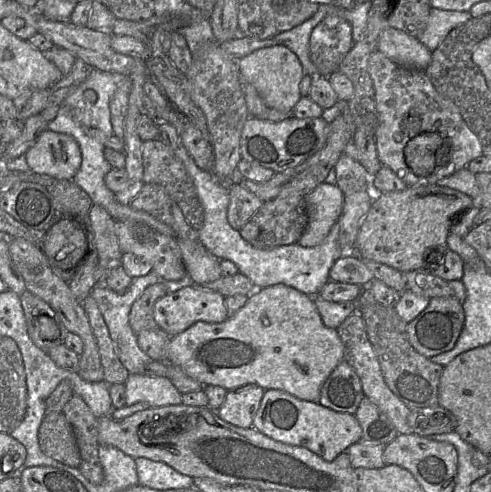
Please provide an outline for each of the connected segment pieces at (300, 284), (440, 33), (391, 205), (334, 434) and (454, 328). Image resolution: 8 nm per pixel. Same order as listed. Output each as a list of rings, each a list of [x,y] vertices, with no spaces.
[[[184,145],[178,147],[175,154],[191,176],[203,206],[204,221],[197,234],[199,241],[210,253],[219,260],[230,260],[235,263],[239,273],[245,275],[256,288],[284,284],[313,297],[318,295],[330,280],[329,272],[333,264],[346,254],[339,243],[341,229],[339,220],[331,228],[328,236],[315,247],[303,247],[295,243],[271,249],[256,248],[243,239],[240,232],[232,228],[228,222],[227,212],[230,203],[228,188],[223,187],[211,171],[200,169]]]
[[[430,9],[428,23],[419,40],[433,52],[446,38],[448,33],[472,18],[469,11]]]
[[[437,184],[428,185],[428,186],[420,186],[420,187],[408,187],[407,189],[403,191],[374,193],[374,198],[373,198],[371,207],[366,217],[361,223],[361,226],[360,226],[360,229],[359,229],[359,232],[358,232],[358,235],[355,241],[354,253],[356,253],[361,259],[373,260],[373,261],[388,265],[392,268],[399,270],[402,273],[413,271],[413,270],[418,270],[418,269],[423,269],[425,268],[425,264],[426,264],[425,252],[426,252],[426,256],[431,256],[429,255],[429,252],[436,252],[435,251],[436,249],[433,249],[433,251],[431,251],[429,250],[430,248],[448,247],[447,236],[450,233],[451,217],[455,215],[452,219],[452,222],[453,222],[454,219],[460,213],[462,213],[465,209],[469,209],[473,206],[474,206],[474,202],[470,196],[462,192],[459,192],[457,190],[447,188],[447,187],[442,187]]]
[[[277,389],[265,390],[252,426],[273,440],[305,447],[326,461],[333,461],[362,437],[362,428],[354,415],[301,400]]]
[[[455,296],[431,298],[428,306],[407,325],[413,348],[431,358],[451,350],[463,329],[463,304]]]

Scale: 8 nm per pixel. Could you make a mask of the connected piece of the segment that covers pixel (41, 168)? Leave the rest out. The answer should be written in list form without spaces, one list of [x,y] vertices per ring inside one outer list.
[[[46,129],[25,154],[32,172],[47,174],[58,181],[70,181],[81,167],[82,153],[76,139]]]

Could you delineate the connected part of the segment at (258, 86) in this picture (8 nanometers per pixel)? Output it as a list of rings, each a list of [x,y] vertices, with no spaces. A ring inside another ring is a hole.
[[[283,45],[258,49],[239,60],[239,70],[242,79],[250,83],[271,109],[283,112],[293,112],[295,105],[302,97],[300,83],[306,75],[297,57],[290,49]]]

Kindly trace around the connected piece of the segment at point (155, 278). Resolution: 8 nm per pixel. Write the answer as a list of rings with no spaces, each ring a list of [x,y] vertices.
[[[151,271],[145,276],[132,278],[130,287],[124,293],[117,293],[108,287],[95,287],[89,294],[95,299],[109,330],[115,351],[121,363],[125,366],[130,374],[144,374],[145,368],[152,361],[152,358],[149,357],[145,352],[143,352],[138,346],[137,334],[132,330],[129,323],[129,313],[132,305],[142,295],[144,290],[148,286],[158,283],[162,283],[166,287],[168,293],[175,292],[184,287],[194,287],[195,285],[197,285],[191,279],[188,273],[186,273],[186,275],[178,281],[169,281]]]

